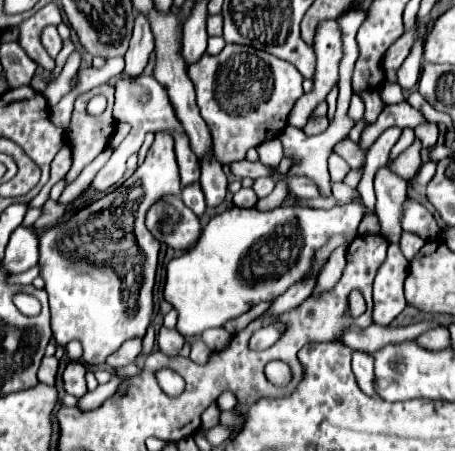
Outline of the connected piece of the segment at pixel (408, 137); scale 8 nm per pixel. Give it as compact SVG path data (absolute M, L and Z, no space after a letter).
M410 128L403 129L399 140L397 141L397 143L390 152L388 162L392 162L393 160L395 160L395 158L397 158L397 156L399 156L401 152L403 152L413 144L414 140L415 140L414 130Z

